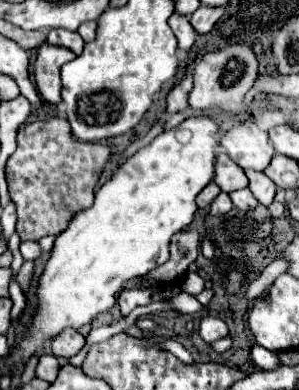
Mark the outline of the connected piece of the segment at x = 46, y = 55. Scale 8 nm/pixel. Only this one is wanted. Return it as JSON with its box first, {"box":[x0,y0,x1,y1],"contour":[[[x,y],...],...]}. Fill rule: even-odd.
{"box":[34,45,76,103],"contour":[[[40,45],[36,63],[34,63],[34,81],[38,95],[52,103],[60,103],[60,67],[68,61],[72,61],[76,55],[68,51],[66,47],[54,47],[54,45]]]}

